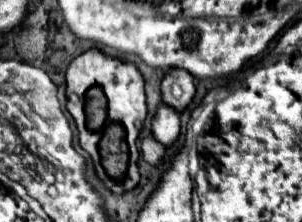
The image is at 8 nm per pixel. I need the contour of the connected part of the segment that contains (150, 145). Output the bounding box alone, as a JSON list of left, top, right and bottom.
[141,134,165,164]

